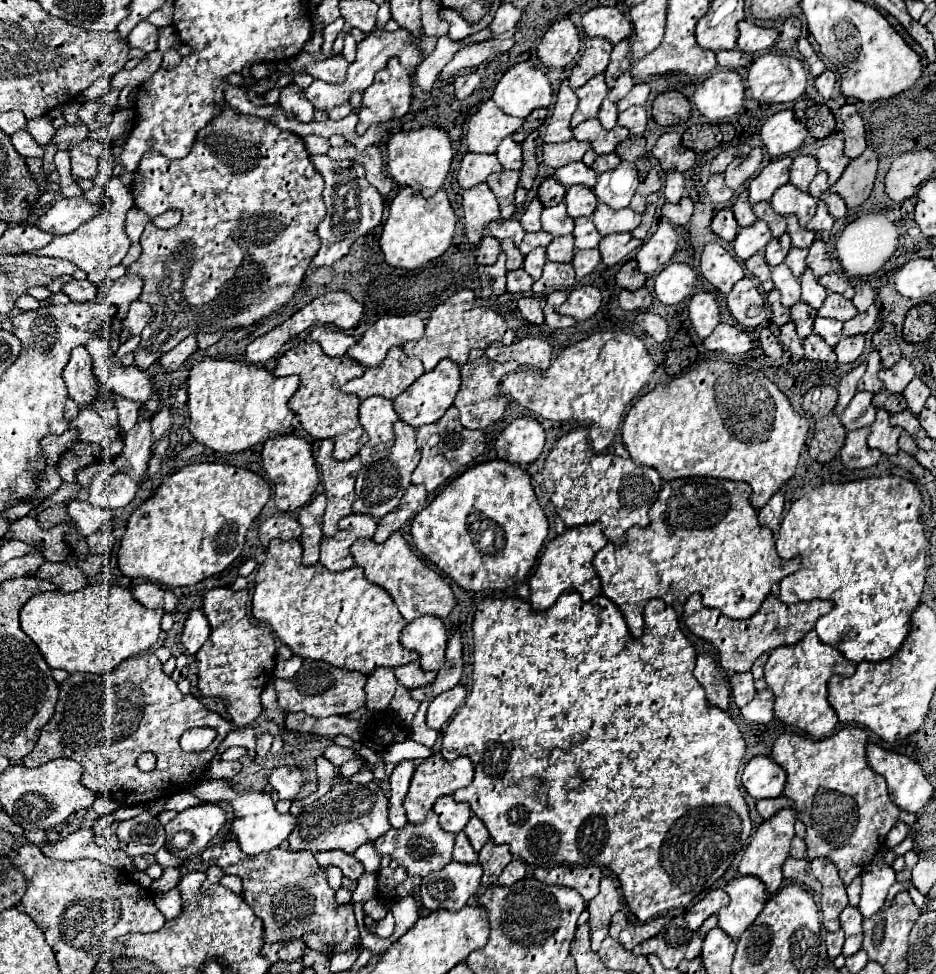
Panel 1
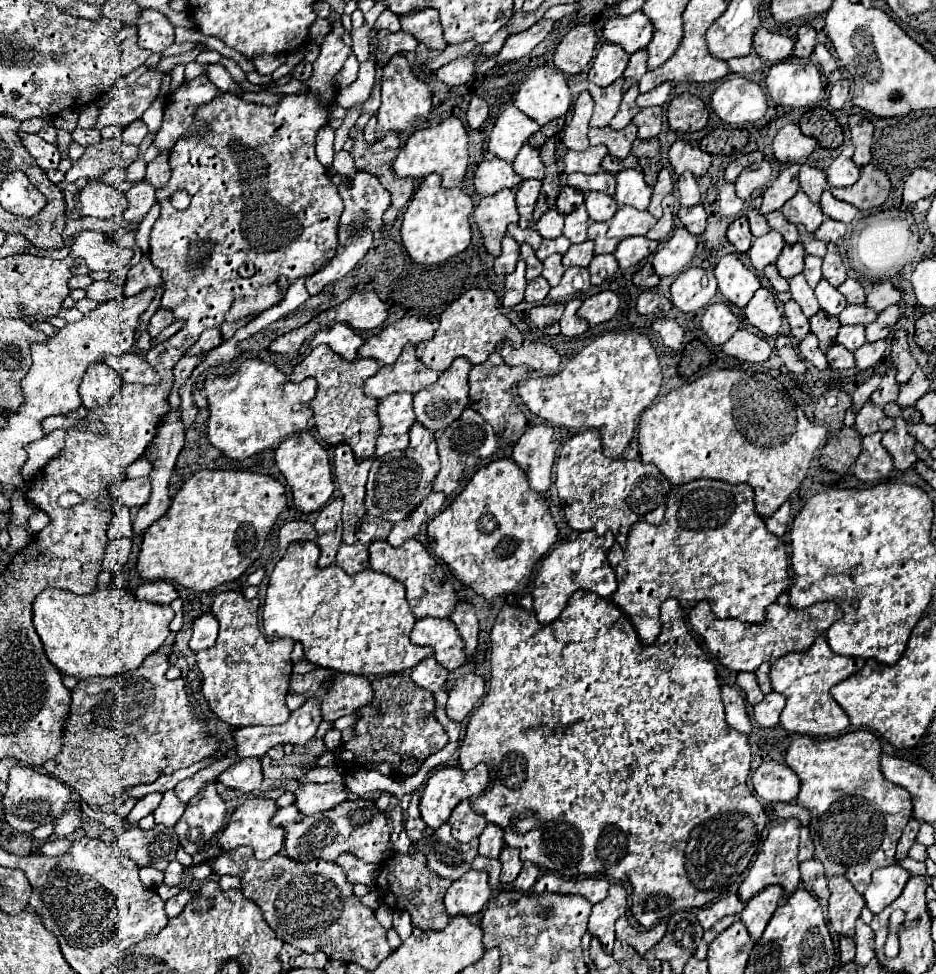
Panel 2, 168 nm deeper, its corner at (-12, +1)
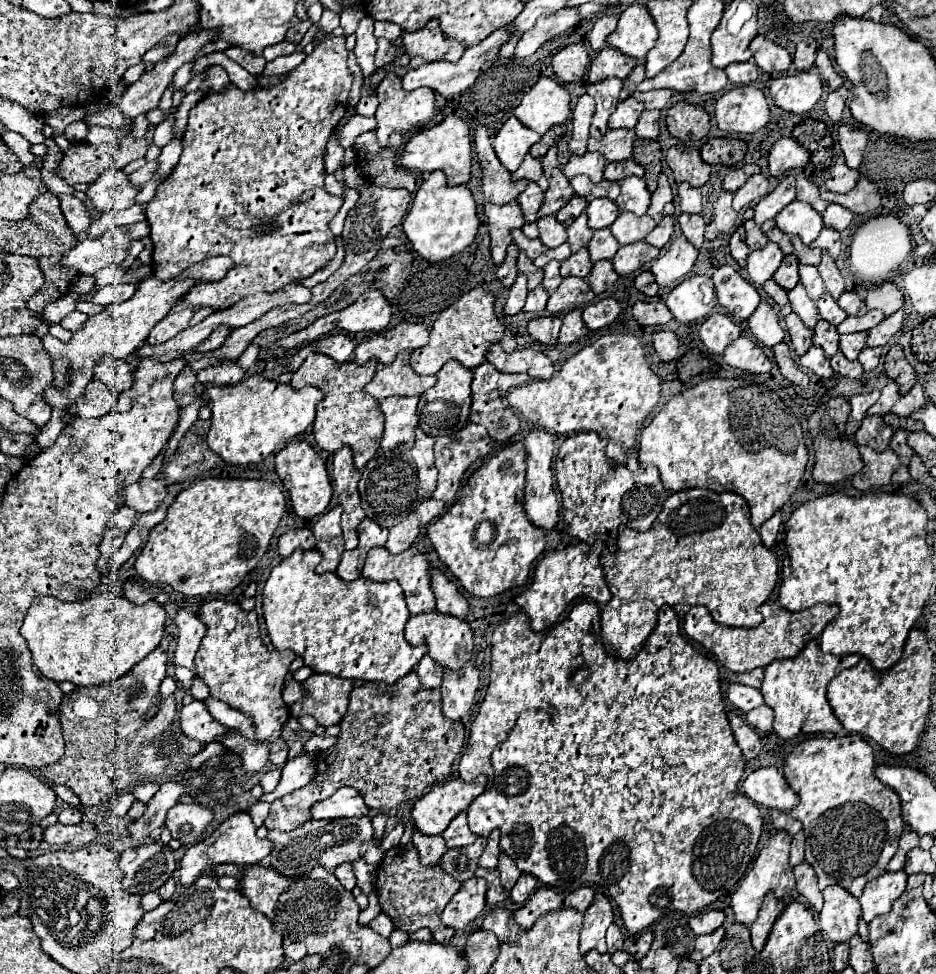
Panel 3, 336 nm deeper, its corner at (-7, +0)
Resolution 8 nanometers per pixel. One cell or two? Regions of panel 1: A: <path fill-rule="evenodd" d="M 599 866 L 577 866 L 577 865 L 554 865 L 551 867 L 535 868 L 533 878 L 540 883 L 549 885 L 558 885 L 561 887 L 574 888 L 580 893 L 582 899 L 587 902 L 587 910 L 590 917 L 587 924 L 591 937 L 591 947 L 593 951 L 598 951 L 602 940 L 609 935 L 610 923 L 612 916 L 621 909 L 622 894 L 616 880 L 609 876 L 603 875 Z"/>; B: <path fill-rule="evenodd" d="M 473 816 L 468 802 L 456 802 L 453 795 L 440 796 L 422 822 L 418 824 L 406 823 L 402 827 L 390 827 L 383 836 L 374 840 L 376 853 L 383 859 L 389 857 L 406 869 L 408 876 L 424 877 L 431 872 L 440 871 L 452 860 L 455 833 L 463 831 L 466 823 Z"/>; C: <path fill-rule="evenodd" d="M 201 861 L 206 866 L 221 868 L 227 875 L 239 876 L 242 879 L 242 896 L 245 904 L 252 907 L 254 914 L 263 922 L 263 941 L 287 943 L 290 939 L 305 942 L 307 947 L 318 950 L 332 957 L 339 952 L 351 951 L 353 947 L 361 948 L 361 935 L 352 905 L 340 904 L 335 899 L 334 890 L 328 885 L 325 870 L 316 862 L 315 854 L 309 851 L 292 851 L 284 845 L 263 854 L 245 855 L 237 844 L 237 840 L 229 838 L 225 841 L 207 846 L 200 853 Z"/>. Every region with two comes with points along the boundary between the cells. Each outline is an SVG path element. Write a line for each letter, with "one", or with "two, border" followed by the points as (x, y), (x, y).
A: two, border (603, 875), (598, 884), (597, 894), (587, 903)
B: two, border (433, 810), (439, 825), (446, 831), (454, 833)
C: one

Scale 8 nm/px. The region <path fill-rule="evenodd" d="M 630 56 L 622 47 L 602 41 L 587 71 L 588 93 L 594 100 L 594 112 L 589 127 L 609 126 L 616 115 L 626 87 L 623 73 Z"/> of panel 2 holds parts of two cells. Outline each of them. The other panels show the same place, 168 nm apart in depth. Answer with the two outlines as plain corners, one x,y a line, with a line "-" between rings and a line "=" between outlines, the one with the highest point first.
602,41
587,71
587,80
599,87
607,87
614,80
623,78
630,56
622,47
=
619,78
607,87
599,87
594,83
588,84
588,93
594,100
594,112
590,118
589,127
602,128
609,126
616,115
626,87
624,78

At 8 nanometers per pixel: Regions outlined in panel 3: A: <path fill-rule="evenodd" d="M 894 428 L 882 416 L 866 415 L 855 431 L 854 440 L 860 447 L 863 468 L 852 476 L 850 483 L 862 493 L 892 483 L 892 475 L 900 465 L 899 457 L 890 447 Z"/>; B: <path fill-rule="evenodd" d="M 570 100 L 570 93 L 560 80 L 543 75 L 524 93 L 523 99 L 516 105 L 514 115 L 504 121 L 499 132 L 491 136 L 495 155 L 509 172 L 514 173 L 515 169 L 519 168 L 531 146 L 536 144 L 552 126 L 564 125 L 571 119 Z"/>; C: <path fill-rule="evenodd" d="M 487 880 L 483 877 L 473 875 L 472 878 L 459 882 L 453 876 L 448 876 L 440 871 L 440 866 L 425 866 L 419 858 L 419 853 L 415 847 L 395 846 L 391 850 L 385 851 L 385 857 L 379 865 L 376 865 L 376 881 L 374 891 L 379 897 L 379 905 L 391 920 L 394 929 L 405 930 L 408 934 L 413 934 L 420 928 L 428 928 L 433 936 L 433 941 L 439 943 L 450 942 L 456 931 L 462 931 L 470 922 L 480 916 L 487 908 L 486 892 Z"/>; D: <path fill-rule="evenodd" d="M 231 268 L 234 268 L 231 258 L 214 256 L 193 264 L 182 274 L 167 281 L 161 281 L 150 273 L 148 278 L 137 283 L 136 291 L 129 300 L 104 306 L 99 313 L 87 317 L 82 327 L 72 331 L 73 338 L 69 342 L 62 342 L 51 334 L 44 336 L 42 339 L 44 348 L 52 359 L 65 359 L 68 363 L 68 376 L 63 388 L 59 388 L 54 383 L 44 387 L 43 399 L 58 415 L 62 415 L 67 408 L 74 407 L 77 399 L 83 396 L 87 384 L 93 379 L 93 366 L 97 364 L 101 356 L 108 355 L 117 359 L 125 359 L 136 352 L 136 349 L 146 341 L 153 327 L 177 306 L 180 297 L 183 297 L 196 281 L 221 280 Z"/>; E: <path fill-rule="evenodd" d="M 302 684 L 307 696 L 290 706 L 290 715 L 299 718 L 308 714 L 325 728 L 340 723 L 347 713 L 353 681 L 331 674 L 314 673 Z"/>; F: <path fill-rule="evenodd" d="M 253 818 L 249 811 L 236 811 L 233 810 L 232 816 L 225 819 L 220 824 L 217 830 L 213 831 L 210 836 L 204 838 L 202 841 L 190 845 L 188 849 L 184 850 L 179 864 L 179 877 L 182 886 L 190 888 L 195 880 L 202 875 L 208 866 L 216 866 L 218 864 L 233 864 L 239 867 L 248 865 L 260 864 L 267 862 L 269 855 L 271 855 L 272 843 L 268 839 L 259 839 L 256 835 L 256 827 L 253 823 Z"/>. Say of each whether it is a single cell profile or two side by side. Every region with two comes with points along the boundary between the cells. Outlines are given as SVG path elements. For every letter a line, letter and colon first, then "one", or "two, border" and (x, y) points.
A: two, border (860, 447), (866, 445), (879, 451), (888, 447)
B: two, border (513, 115), (528, 127), (542, 136)
C: two, border (461, 882), (440, 914), (442, 922), (456, 930)
D: one
E: one
F: one

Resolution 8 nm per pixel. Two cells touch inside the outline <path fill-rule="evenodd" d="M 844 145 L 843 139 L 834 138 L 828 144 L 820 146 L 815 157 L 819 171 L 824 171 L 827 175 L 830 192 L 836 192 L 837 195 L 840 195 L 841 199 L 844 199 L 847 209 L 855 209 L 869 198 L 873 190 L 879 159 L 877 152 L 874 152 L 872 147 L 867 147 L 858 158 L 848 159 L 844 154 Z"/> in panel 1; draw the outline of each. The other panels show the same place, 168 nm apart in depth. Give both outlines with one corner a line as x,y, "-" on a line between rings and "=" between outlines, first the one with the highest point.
834,138
828,144
820,146
815,153
819,171
824,171
827,175
830,187
840,179
840,175
843,174
850,162
850,159
844,154
844,145
843,139
=
867,147
861,156
850,159
843,174
840,175
830,192
836,192
844,199
847,209
861,206
873,190
878,171
878,154

